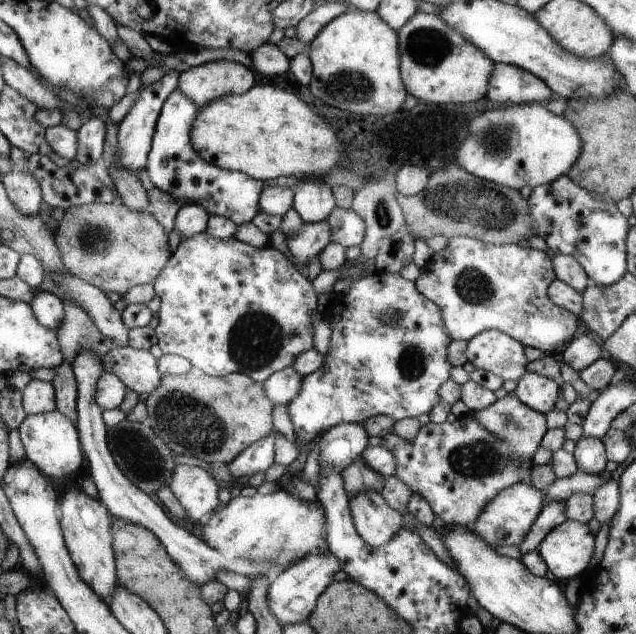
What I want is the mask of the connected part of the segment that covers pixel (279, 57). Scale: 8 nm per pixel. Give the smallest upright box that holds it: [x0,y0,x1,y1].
[249,44,291,77]

